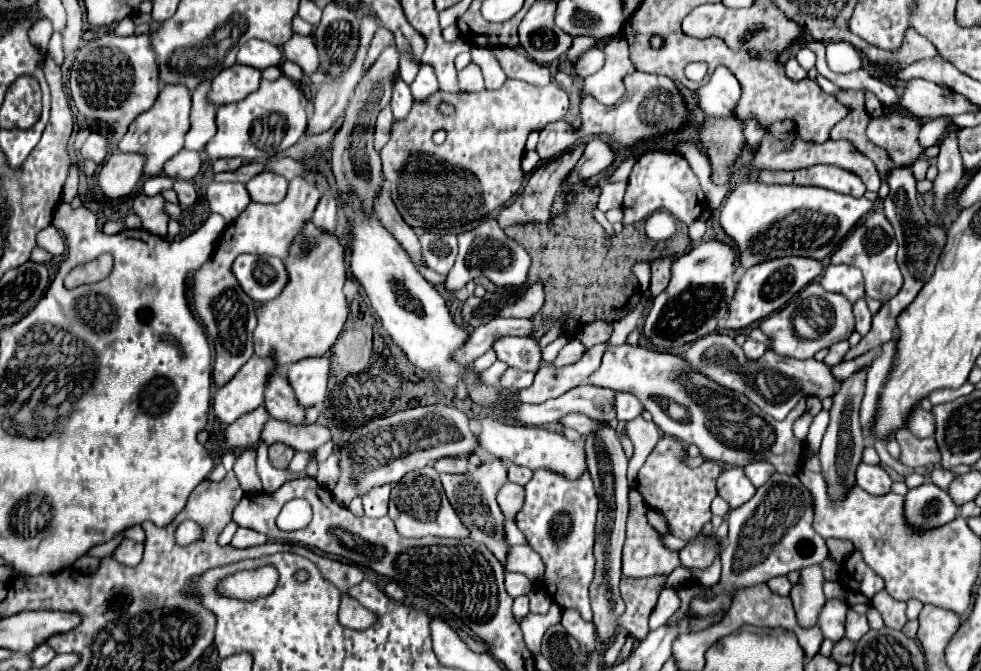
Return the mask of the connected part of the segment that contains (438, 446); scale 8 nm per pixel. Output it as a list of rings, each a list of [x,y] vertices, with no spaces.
[[[428,405],[374,419],[354,431],[350,447],[342,449],[340,483],[334,487],[334,499],[348,507],[360,491],[378,485],[398,483],[408,471],[422,469],[442,457],[470,455],[478,449],[478,437],[470,429],[470,419],[452,405]]]

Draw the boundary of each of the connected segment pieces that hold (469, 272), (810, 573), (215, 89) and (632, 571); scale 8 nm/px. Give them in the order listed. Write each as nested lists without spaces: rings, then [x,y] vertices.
[[[488,217],[474,231],[458,235],[458,243],[460,243],[460,253],[458,253],[456,265],[452,267],[452,271],[448,273],[446,283],[444,283],[444,287],[446,287],[448,293],[460,291],[468,281],[480,277],[482,273],[496,287],[502,287],[502,289],[524,289],[526,287],[526,283],[528,283],[530,255],[514,239],[506,237],[506,233],[500,229],[500,225],[496,223],[496,219]]]
[[[820,565],[816,567],[806,567],[804,571],[800,571],[802,575],[802,585],[792,587],[790,597],[794,601],[794,609],[796,609],[796,619],[800,627],[814,627],[820,615],[820,609],[826,603],[826,597],[822,593],[822,569]]]
[[[236,63],[214,77],[208,91],[208,101],[216,107],[242,101],[252,91],[256,91],[260,79],[262,79],[260,71],[256,71],[254,67],[240,67]]]
[[[636,487],[630,489],[630,513],[628,513],[628,527],[626,527],[626,543],[622,553],[622,575],[624,577],[652,577],[652,575],[670,575],[674,569],[682,567],[680,557],[676,551],[670,551],[662,543],[662,535],[650,527],[646,521],[648,505],[644,503],[642,495]]]

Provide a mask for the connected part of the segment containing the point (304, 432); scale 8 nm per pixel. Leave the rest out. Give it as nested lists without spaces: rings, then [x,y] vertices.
[[[268,419],[262,433],[260,433],[260,441],[266,445],[274,445],[274,443],[284,443],[288,447],[292,447],[294,451],[316,451],[320,445],[324,445],[326,441],[330,441],[330,429],[314,423],[314,425],[294,425],[288,421],[280,421],[280,419]]]

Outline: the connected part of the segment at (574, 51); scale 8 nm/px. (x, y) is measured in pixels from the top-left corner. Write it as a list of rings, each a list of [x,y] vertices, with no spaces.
[[[574,39],[574,43],[572,43],[572,47],[570,47],[570,51],[567,51],[566,58],[573,62],[576,60],[578,55],[582,55],[584,51],[588,51],[588,49],[592,49],[596,45],[596,41],[594,39]]]

